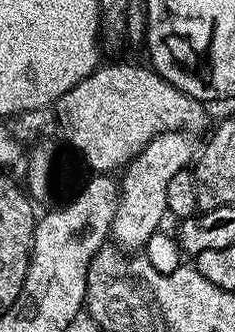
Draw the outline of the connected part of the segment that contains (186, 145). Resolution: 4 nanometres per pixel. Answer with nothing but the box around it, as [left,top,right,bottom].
[111,130,197,252]

